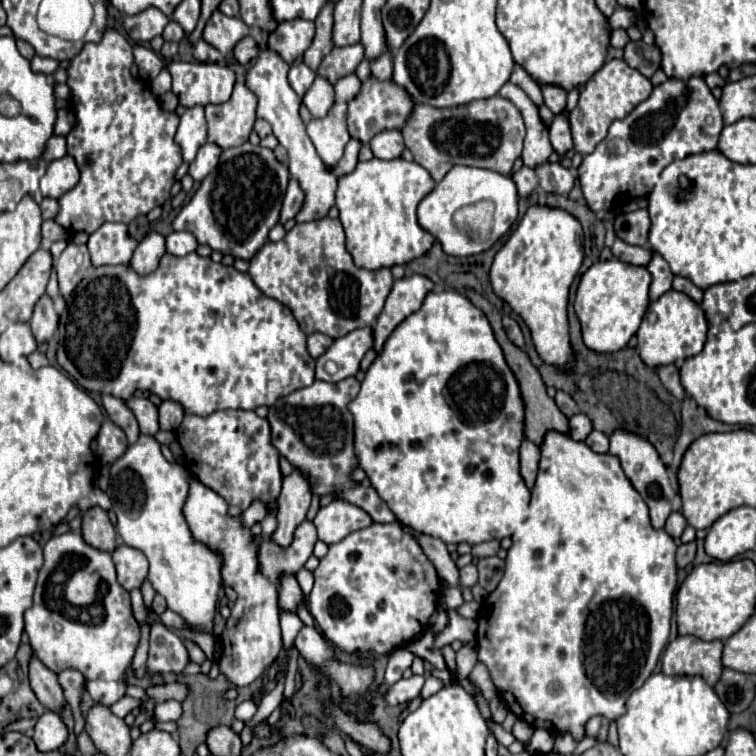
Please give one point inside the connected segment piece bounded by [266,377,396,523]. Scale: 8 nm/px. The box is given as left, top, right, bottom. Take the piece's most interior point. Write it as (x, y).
(312, 427)

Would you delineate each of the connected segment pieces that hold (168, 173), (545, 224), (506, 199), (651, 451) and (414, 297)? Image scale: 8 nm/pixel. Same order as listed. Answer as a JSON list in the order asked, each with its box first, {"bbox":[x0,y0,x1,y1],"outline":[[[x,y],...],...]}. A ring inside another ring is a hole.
[{"bbox":[56,29,182,233],"outline":[[[108,29],[102,37],[100,43],[86,43],[84,49],[70,61],[68,65],[68,87],[72,89],[72,101],[74,103],[74,113],[76,113],[76,125],[74,129],[68,133],[66,137],[66,145],[68,145],[68,155],[74,157],[78,169],[80,169],[80,181],[74,189],[70,189],[68,193],[64,193],[58,203],[60,203],[60,211],[56,215],[56,223],[62,225],[64,229],[68,231],[86,231],[86,233],[92,233],[96,231],[102,223],[106,221],[120,221],[120,223],[130,223],[132,219],[136,219],[138,215],[146,215],[150,209],[154,207],[162,207],[164,201],[170,199],[170,187],[174,183],[174,175],[176,175],[176,169],[182,165],[182,153],[180,153],[180,147],[174,143],[174,135],[176,135],[176,129],[178,129],[178,115],[176,113],[170,113],[170,111],[164,111],[158,103],[158,97],[150,91],[148,83],[142,83],[140,79],[132,77],[130,73],[130,67],[134,63],[134,57],[132,57],[132,45],[114,29]]]},{"bbox":[490,205,582,371],"outline":[[[532,205],[504,247],[496,253],[490,283],[494,293],[518,313],[532,333],[540,359],[558,371],[572,371],[568,335],[568,293],[582,265],[582,225],[562,209]]]},{"bbox":[418,165,518,257],"outline":[[[454,165],[446,173],[446,177],[418,205],[418,223],[420,223],[420,227],[426,229],[430,235],[434,235],[436,241],[440,241],[442,251],[446,255],[454,255],[454,257],[478,255],[478,253],[490,249],[504,233],[508,233],[508,229],[514,225],[516,217],[518,217],[518,193],[516,193],[516,185],[514,185],[512,177],[500,175],[500,173],[490,171],[490,169],[464,167],[464,165]],[[484,199],[494,201],[494,205],[496,205],[494,229],[492,229],[492,237],[488,241],[474,243],[466,235],[460,235],[460,231],[452,223],[452,215],[454,215],[454,211],[458,211],[466,205],[474,205],[474,203],[484,201]]]},{"bbox":[610,431,676,529],"outline":[[[616,431],[610,437],[610,453],[616,455],[622,463],[622,469],[626,473],[626,477],[630,479],[632,487],[642,495],[642,499],[646,501],[648,509],[650,509],[650,519],[652,519],[652,527],[654,529],[662,529],[668,515],[672,513],[672,499],[676,495],[674,487],[670,485],[670,477],[668,471],[664,467],[664,463],[660,461],[656,449],[642,437],[632,435],[632,433],[624,433],[624,431]]]},{"bbox":[374,273,434,351],"outline":[[[418,273],[396,279],[386,299],[382,313],[374,325],[374,349],[380,351],[388,335],[414,311],[420,309],[424,297],[434,289],[434,283]]]}]

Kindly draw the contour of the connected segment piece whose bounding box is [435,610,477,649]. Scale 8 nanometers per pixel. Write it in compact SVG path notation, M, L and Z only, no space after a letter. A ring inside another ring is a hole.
M455 610L447 611L449 623L447 627L435 636L435 647L441 649L444 645L450 645L459 640L467 643L476 638L477 623L475 620L460 616Z

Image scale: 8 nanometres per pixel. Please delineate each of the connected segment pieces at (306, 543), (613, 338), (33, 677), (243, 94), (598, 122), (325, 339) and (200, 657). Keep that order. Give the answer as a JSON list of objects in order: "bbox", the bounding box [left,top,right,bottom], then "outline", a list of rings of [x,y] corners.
[{"bbox":[260,521,316,585],"outline":[[[304,521],[298,525],[294,533],[294,541],[290,547],[280,547],[272,539],[266,539],[266,543],[260,547],[260,571],[278,585],[280,573],[296,575],[308,557],[312,555],[316,537],[316,527],[312,521]]]},{"bbox":[574,259,650,353],"outline":[[[610,259],[594,263],[580,279],[574,311],[582,325],[582,337],[588,349],[600,353],[620,351],[628,345],[630,337],[638,331],[640,321],[650,305],[648,287],[650,287],[650,273],[646,267],[634,267],[630,263]]]},{"bbox":[28,655,66,713],"outline":[[[32,655],[28,677],[30,677],[30,687],[36,693],[38,701],[44,707],[58,713],[66,701],[62,695],[62,687],[56,679],[56,673],[50,671],[48,667],[44,667],[44,663],[40,663],[40,659],[36,659],[36,655]]]},{"bbox":[206,81,256,149],"outline":[[[236,81],[232,97],[222,105],[206,105],[208,141],[222,149],[242,145],[256,121],[256,95],[244,81]]]},{"bbox":[570,59,652,155],"outline":[[[624,59],[608,61],[580,91],[578,105],[570,111],[570,129],[574,139],[574,151],[588,155],[606,137],[608,127],[614,119],[624,119],[638,103],[648,99],[652,83],[640,71],[626,65]]]},{"bbox":[308,333,332,359],"outline":[[[312,333],[308,335],[308,353],[316,359],[320,357],[328,347],[332,345],[332,339],[328,335],[322,335],[322,333]]]},{"bbox":[183,640,206,664],"outline":[[[183,640],[183,644],[185,645],[189,654],[189,659],[192,662],[202,664],[206,660],[204,652],[195,643],[190,640]]]}]

